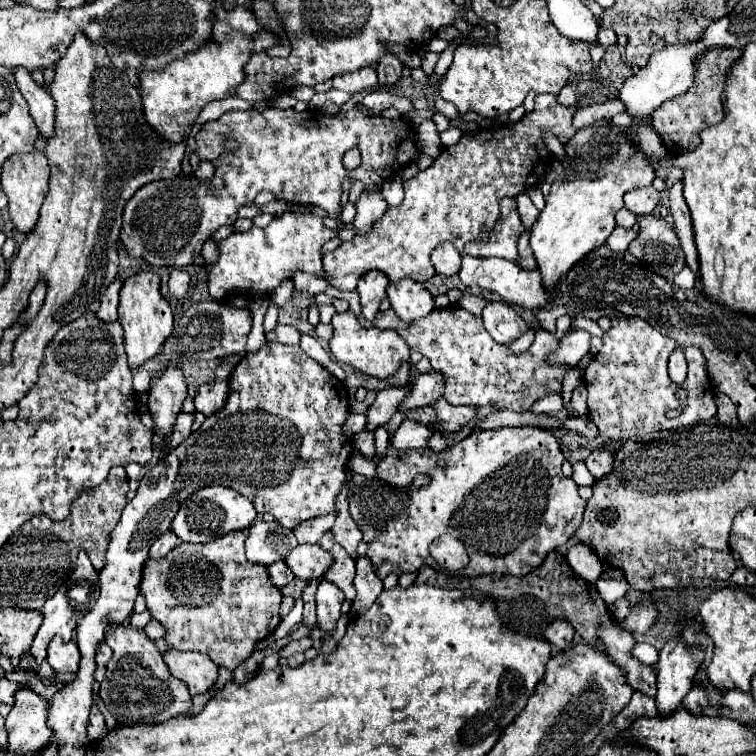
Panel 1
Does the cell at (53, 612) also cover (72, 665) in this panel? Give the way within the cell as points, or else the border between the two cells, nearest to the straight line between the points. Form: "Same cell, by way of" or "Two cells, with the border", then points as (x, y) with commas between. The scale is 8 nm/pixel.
Two cells, with the border (46, 660), (48, 645), (55, 636), (62, 637), (62, 639), (65, 642), (74, 641)

